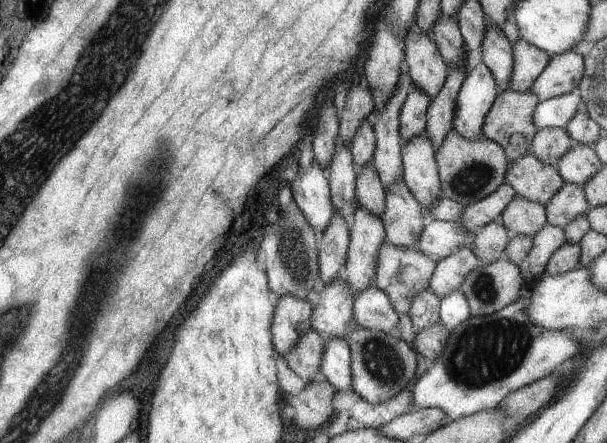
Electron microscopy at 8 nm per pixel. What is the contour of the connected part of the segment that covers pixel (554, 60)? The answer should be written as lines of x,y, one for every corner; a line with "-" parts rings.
571,50
550,57
544,72
535,80
531,92
541,100
568,94
579,87
586,73
585,57

